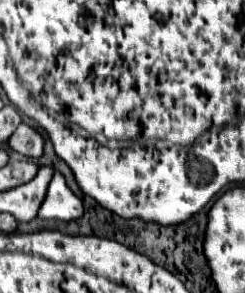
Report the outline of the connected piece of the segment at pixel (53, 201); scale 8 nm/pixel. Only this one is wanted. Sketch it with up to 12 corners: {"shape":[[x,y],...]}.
{"shape":[[54,173],[40,219],[72,221],[84,215],[82,201]]}

